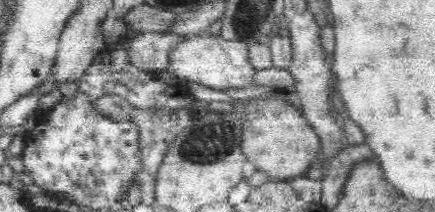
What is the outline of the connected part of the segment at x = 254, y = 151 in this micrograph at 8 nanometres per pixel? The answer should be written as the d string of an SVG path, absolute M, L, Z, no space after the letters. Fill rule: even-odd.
M258 99L244 104L245 128L240 142L241 151L246 160L254 164L258 172L264 172L269 179L275 181L291 181L306 176L310 166L320 154L321 144L318 135L310 127L304 114L296 107L282 103L280 99Z

